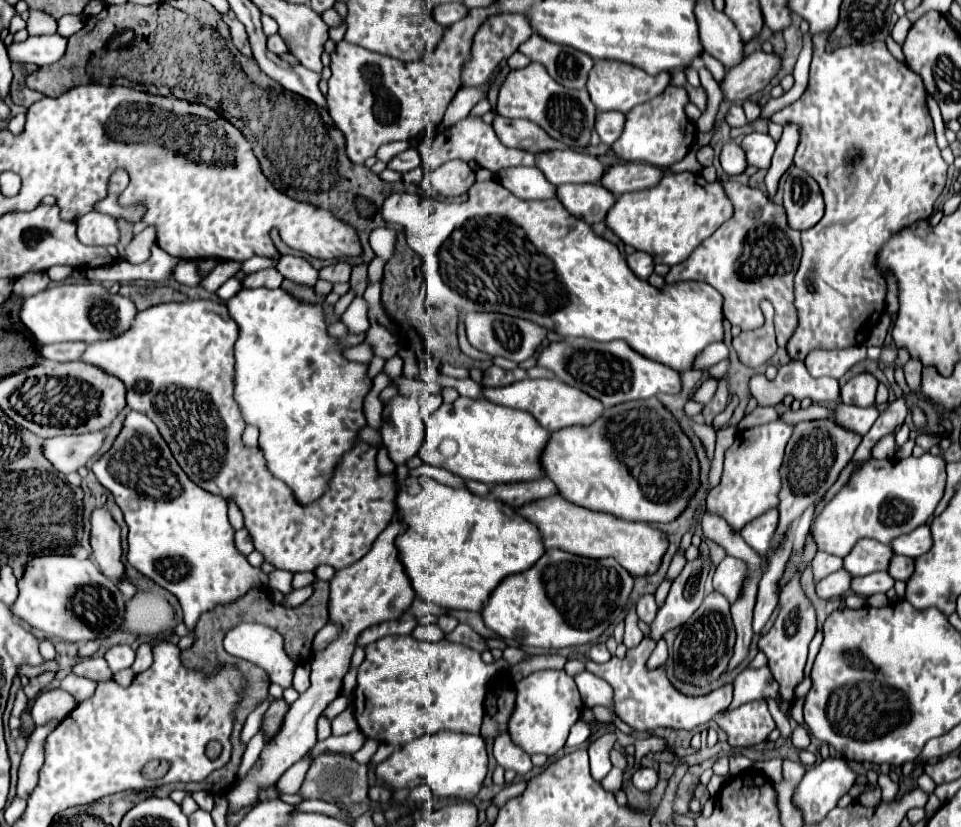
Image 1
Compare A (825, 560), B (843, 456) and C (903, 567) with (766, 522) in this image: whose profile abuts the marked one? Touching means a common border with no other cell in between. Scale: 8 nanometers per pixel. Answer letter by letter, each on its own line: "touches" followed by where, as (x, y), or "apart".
A: apart
B: touches (775, 530)
C: apart

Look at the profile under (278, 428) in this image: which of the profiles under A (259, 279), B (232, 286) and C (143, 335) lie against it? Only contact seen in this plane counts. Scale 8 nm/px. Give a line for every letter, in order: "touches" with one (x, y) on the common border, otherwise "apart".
A: touches (261, 287)
B: touches (233, 295)
C: touches (291, 489)

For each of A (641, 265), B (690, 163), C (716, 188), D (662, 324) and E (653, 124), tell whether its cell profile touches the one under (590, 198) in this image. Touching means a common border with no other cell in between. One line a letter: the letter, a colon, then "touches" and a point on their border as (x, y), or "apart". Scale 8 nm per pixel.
A: apart
B: apart
C: touches (610, 208)
D: touches (571, 212)
E: apart

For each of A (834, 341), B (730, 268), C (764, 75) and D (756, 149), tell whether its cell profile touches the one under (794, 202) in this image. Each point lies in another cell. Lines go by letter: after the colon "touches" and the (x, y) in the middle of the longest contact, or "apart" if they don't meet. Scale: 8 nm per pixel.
A: touches (820, 191)
B: touches (787, 221)
C: apart
D: apart

